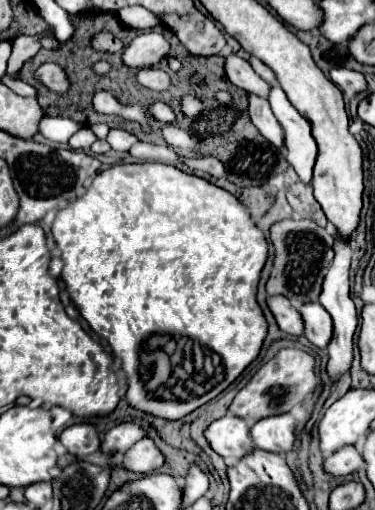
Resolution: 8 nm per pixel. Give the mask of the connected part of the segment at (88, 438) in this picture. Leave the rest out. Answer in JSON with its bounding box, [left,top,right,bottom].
[60,422,100,456]

